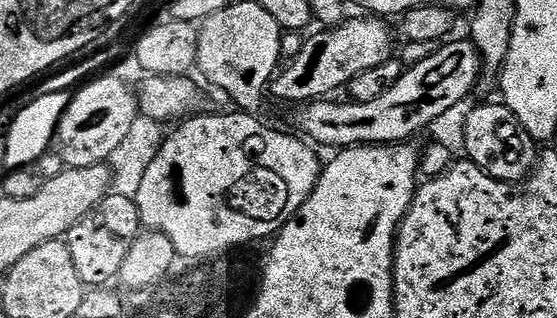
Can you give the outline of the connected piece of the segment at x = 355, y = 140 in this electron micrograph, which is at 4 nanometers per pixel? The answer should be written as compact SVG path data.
M445 41L440 50L434 52L434 56L426 56L426 60L418 65L407 67L398 84L394 84L390 92L382 92L378 100L313 100L301 105L296 114L296 126L301 130L299 133L309 134L304 136L311 139L317 147L336 146L332 148L387 146L412 140L419 130L426 129L431 122L450 113L471 90L477 89L482 73L480 53L471 41L452 41Z

